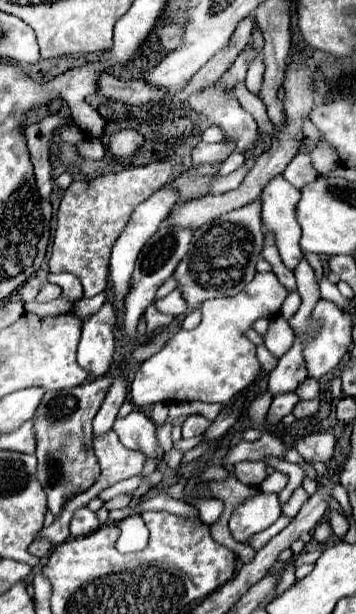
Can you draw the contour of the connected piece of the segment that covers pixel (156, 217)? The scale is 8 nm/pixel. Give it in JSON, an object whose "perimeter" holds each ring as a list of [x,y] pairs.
{"perimeter":[[[162,187],[160,191],[156,191],[150,199],[146,199],[144,203],[140,203],[132,217],[130,223],[126,225],[124,233],[118,237],[118,241],[112,247],[112,257],[110,257],[110,279],[114,281],[114,295],[116,295],[116,313],[118,313],[118,321],[122,323],[122,297],[126,295],[126,289],[130,287],[130,275],[134,269],[134,261],[140,253],[140,249],[144,247],[144,243],[156,233],[156,229],[160,227],[160,223],[166,219],[170,207],[178,201],[178,195],[174,191],[170,191],[170,187]]]}

